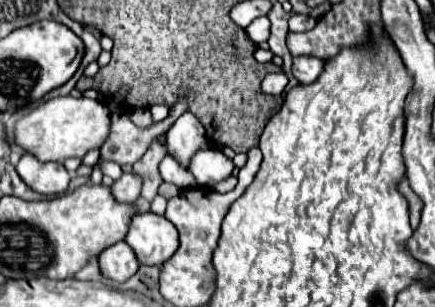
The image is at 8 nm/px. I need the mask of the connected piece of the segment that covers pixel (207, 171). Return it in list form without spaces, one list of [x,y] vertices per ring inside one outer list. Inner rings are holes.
[[[200,149],[190,159],[190,173],[194,175],[198,187],[212,189],[218,181],[226,179],[234,169],[234,163],[220,149]]]

